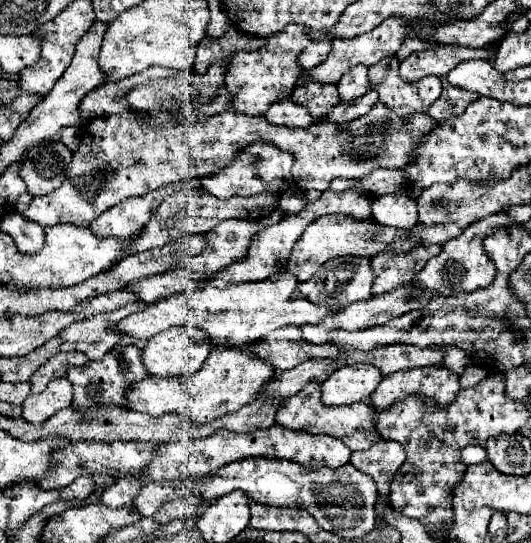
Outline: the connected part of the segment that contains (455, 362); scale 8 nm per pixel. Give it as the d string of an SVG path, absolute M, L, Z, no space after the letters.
M445 346L443 350L445 350L445 358L443 358L441 364L443 364L445 368L457 372L457 374L463 374L465 364L467 364L465 352L463 352L461 348L457 348L457 346Z

